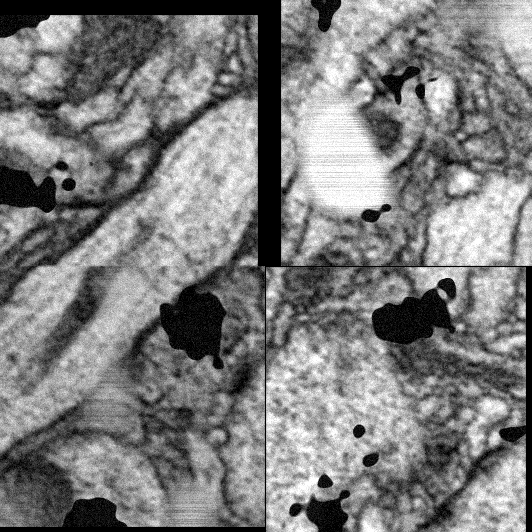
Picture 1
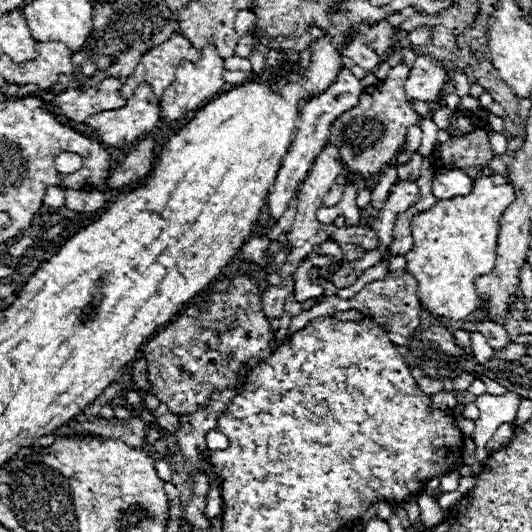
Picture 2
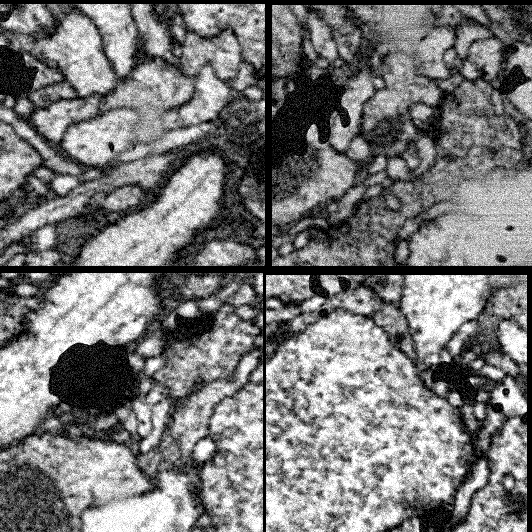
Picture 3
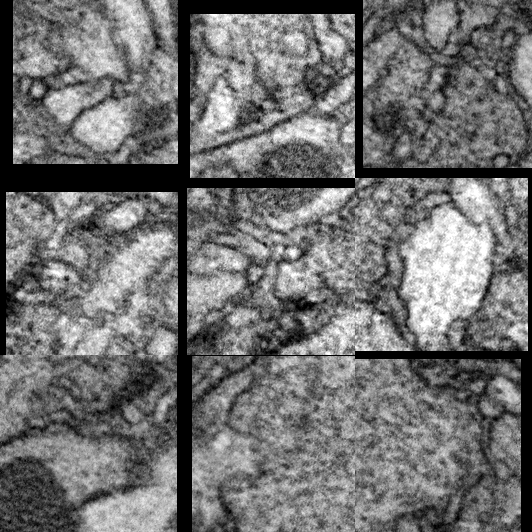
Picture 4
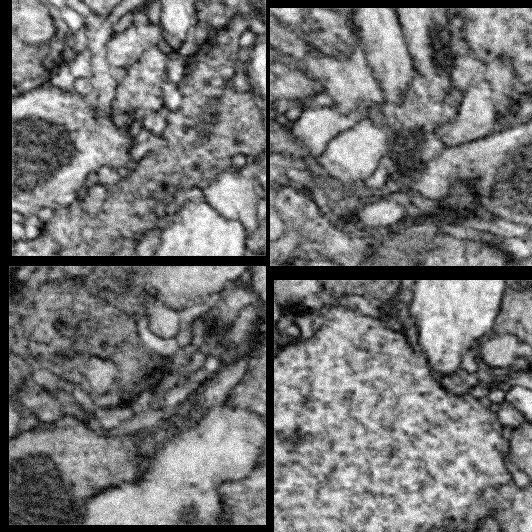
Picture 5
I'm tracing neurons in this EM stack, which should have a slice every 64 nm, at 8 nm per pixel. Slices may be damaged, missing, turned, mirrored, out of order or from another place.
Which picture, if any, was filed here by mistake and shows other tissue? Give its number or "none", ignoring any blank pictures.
none

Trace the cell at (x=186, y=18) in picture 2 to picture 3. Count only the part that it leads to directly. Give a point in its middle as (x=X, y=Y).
(x=223, y=54)

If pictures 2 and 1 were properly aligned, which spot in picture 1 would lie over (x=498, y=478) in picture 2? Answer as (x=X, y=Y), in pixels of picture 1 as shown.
(x=492, y=478)

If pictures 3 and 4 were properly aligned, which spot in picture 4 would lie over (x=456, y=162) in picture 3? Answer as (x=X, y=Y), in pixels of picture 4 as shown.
(x=459, y=147)

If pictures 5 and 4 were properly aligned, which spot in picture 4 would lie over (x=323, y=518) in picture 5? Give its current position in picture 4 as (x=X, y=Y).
(x=330, y=505)

